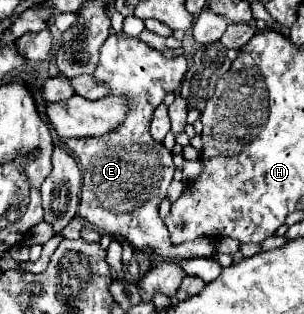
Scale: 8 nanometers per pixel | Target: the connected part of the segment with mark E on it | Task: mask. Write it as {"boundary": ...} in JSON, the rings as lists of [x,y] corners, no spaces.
{"boundary":[[[123,33],[119,35],[111,35],[103,47],[101,47],[101,55],[99,55],[99,63],[97,69],[93,73],[93,79],[97,83],[103,83],[105,87],[109,87],[111,95],[119,95],[125,97],[129,109],[127,115],[123,119],[121,125],[117,125],[113,131],[99,135],[99,137],[85,137],[85,139],[63,139],[61,143],[79,159],[79,167],[83,173],[83,193],[81,193],[81,203],[79,203],[79,217],[85,219],[89,225],[97,227],[103,233],[121,233],[133,247],[137,249],[145,249],[151,247],[153,255],[145,255],[151,261],[161,261],[161,259],[171,259],[171,261],[181,261],[181,259],[191,259],[191,257],[211,257],[215,253],[213,241],[209,237],[201,237],[195,239],[193,243],[181,243],[179,247],[171,245],[169,241],[169,231],[163,223],[163,219],[159,217],[159,203],[165,199],[167,195],[167,187],[173,181],[173,155],[171,151],[167,151],[163,147],[163,143],[155,141],[149,135],[149,121],[153,111],[163,103],[165,95],[169,91],[177,91],[181,87],[181,79],[187,71],[187,61],[185,57],[177,57],[177,59],[165,59],[161,55],[161,51],[141,43],[135,37],[127,37]]]}

